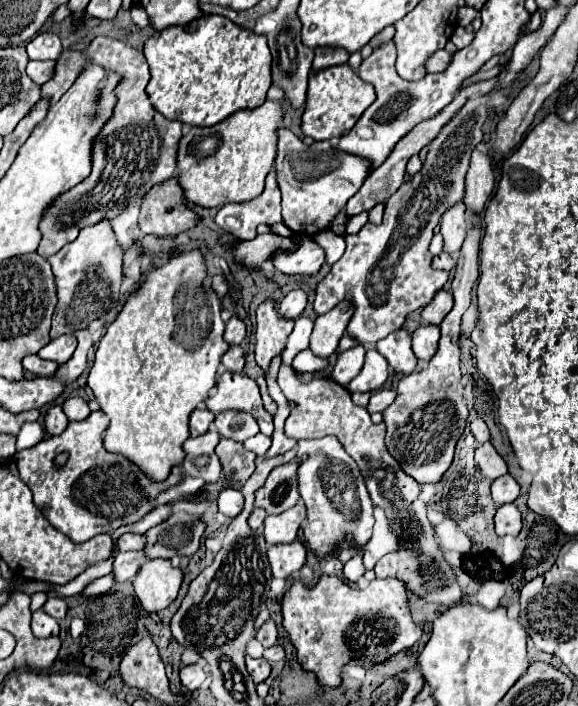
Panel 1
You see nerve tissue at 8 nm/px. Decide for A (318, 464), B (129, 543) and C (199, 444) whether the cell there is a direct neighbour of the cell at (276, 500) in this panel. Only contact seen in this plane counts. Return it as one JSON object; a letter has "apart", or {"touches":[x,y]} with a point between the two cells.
{"A":{"touches":[297,478]},"B":"apart","C":"apart"}

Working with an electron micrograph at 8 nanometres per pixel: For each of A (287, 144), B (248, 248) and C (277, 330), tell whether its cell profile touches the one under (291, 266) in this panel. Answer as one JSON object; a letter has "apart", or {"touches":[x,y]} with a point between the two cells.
{"A":{"touches":[303,235]},"B":{"touches":[284,249]},"C":"apart"}

